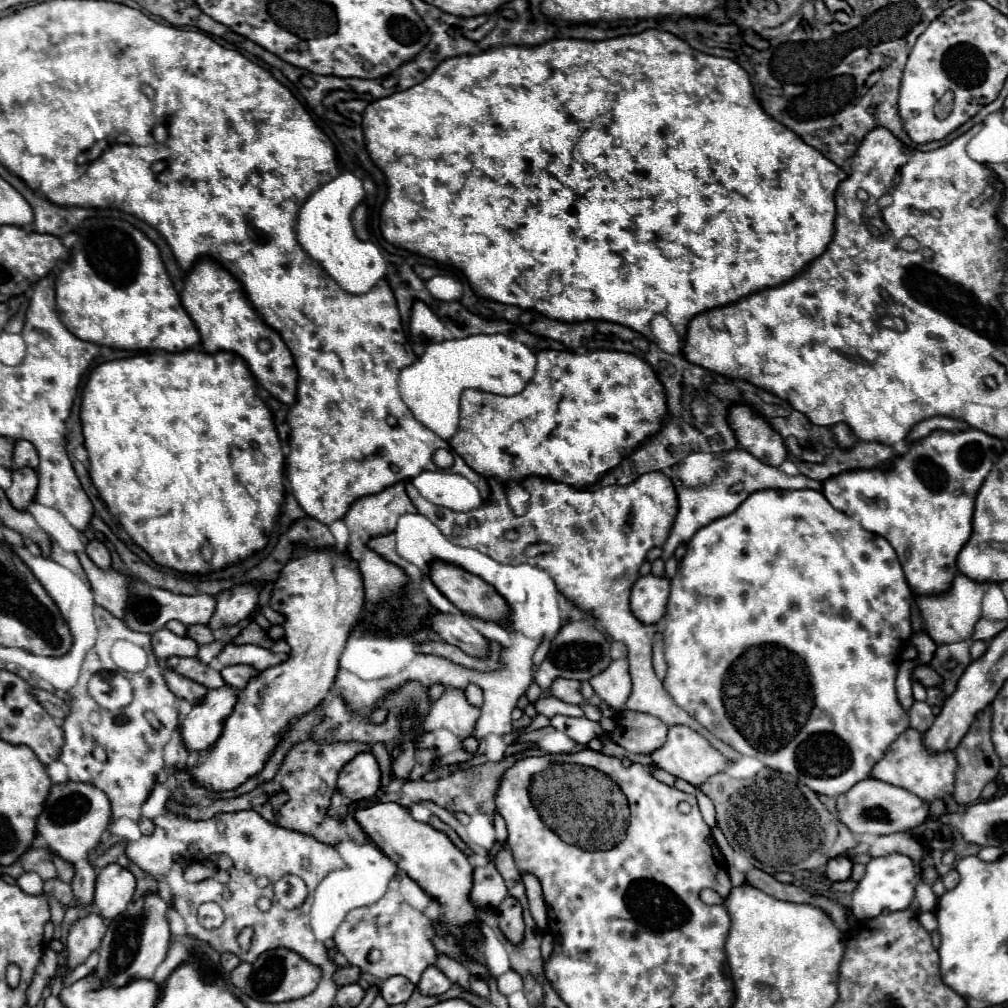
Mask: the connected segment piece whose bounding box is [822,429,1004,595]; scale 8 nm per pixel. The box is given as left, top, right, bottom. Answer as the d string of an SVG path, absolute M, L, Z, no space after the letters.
M936 429L928 437L908 443L908 451L894 457L890 463L886 463L886 467L876 467L870 471L844 471L834 479L826 479L826 483L822 483L822 493L834 509L854 517L866 531L882 535L894 547L914 593L934 595L946 591L958 573L956 557L972 533L976 493L990 471L988 463L998 459L1002 451L1004 443L992 435L986 435L984 431L968 429L952 433Z

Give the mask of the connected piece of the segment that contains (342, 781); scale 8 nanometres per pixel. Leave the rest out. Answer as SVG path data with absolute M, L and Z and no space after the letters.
M358 753L338 777L338 789L352 801L372 797L380 789L380 767L372 753Z

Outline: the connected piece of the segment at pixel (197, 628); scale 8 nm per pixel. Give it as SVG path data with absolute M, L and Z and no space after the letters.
M188 625L186 627L188 635L198 643L198 645L206 645L206 643L212 643L214 641L214 635L212 631L206 627L206 625Z

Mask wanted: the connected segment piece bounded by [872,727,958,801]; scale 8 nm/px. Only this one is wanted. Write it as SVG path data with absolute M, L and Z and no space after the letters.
M908 727L886 751L886 755L872 767L872 773L876 779L886 781L890 785L902 787L920 799L934 801L944 799L946 795L952 795L954 791L954 767L958 767L958 761L954 759L954 751L930 751L924 745L924 733L918 729Z

